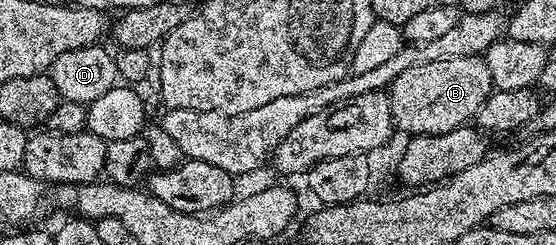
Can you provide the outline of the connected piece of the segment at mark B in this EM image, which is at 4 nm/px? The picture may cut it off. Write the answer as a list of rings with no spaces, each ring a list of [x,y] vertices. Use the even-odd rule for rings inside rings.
[[[484,57],[456,58],[455,60],[435,60],[420,62],[395,76],[395,80],[387,87],[391,112],[396,129],[405,136],[418,134],[442,134],[457,130],[470,120],[476,119],[481,105],[489,99],[495,87],[491,80],[491,72],[487,68]]]

